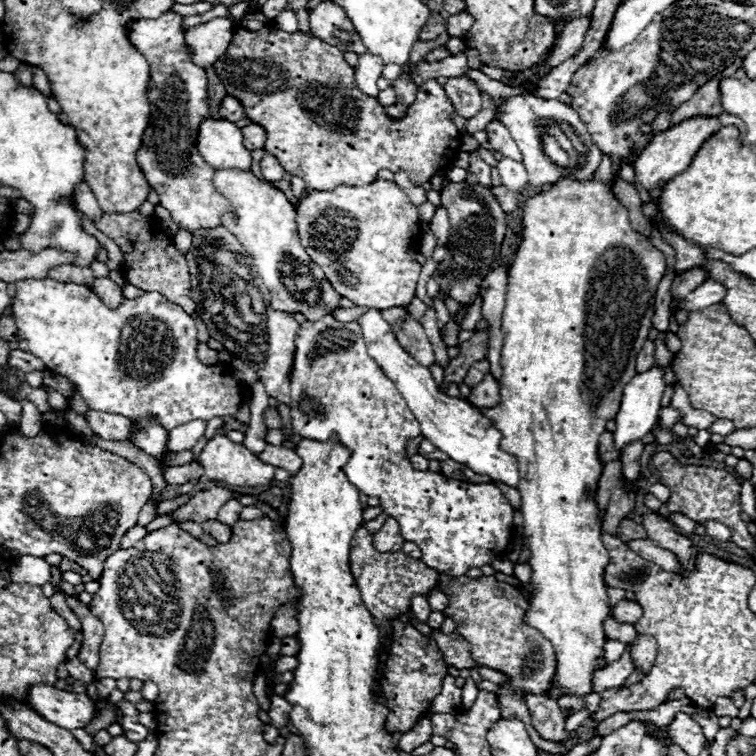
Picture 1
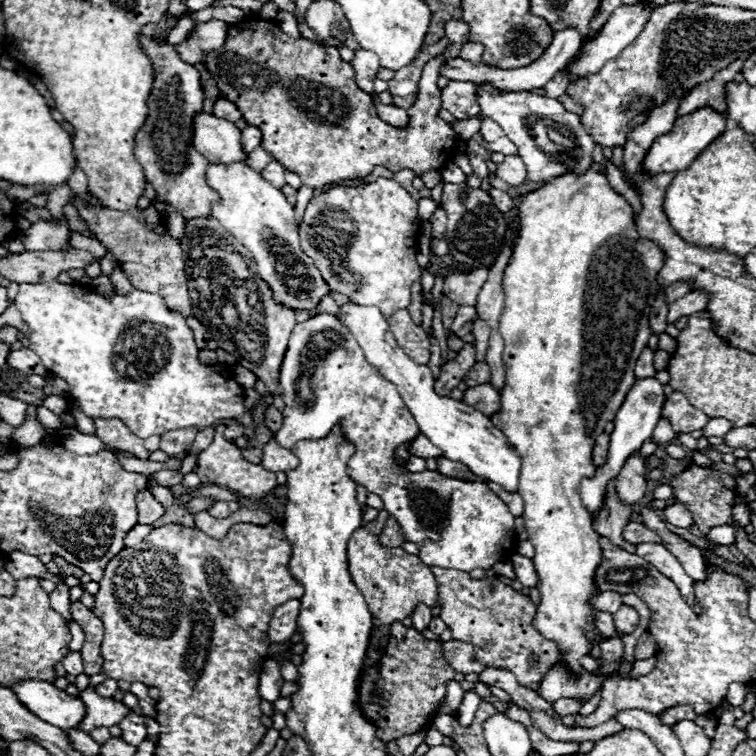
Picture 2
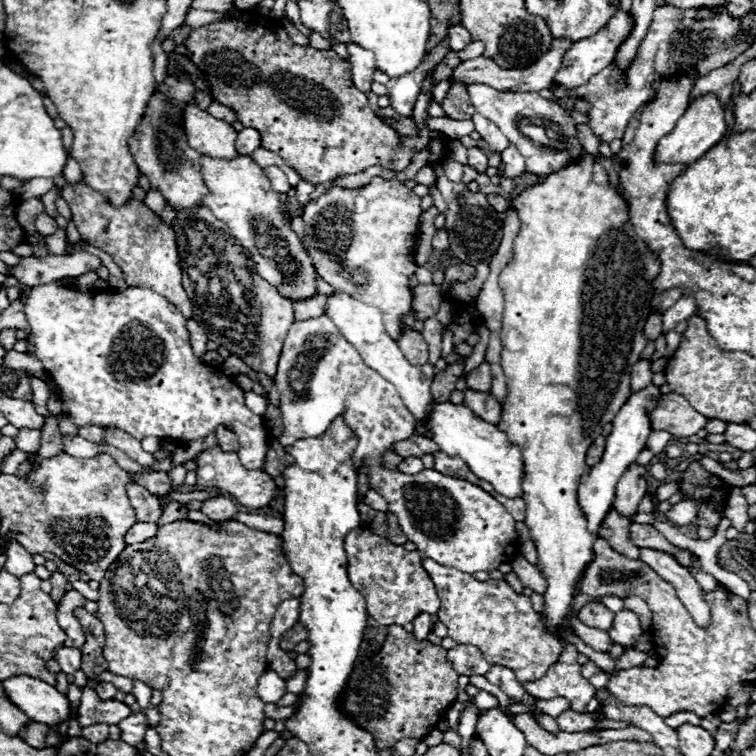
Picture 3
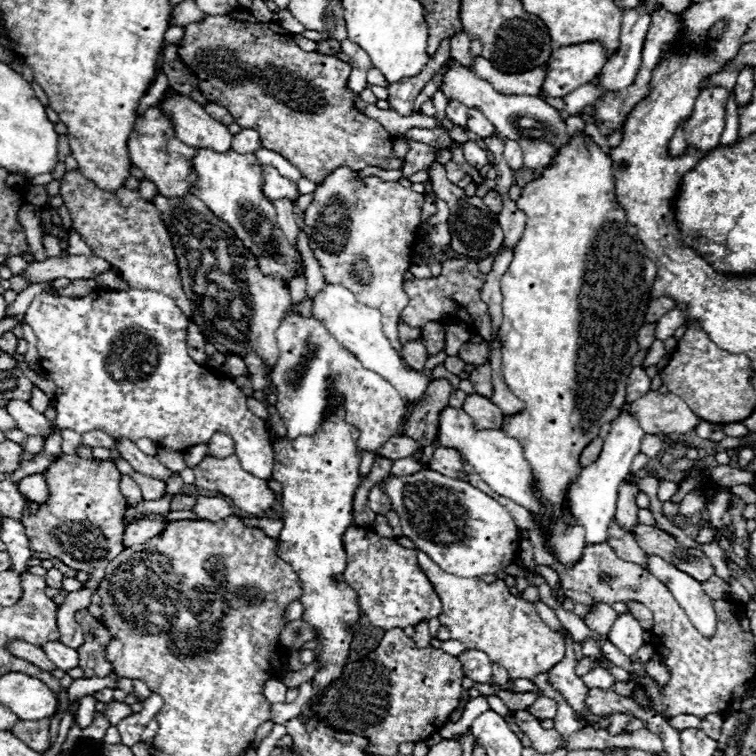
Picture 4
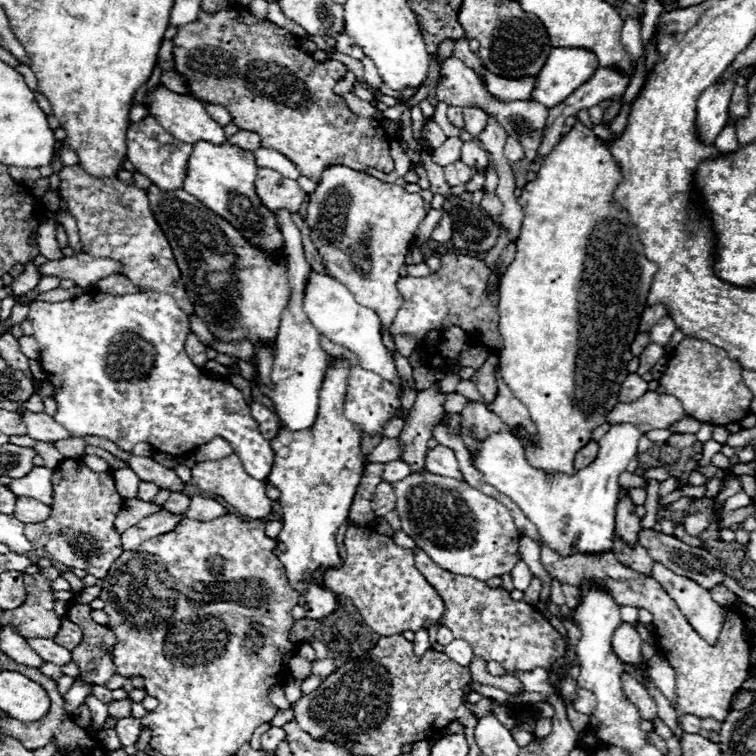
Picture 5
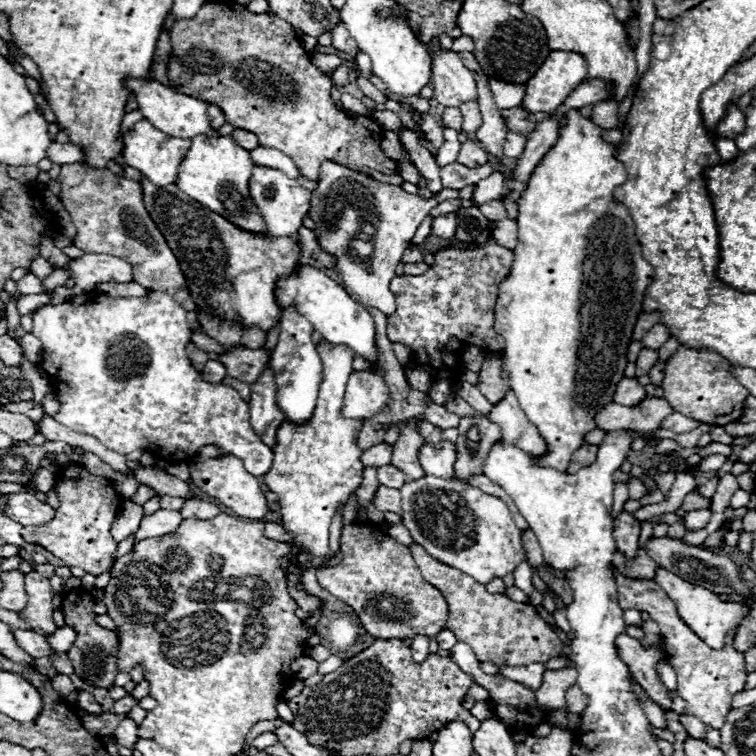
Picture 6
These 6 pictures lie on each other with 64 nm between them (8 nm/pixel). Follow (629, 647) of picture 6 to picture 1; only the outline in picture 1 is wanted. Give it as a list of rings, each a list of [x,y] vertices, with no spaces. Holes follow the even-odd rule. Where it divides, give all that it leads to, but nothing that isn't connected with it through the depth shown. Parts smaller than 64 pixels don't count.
[[[622,600],[618,602],[618,606],[614,608],[612,616],[620,622],[620,624],[636,624],[642,618],[642,608],[638,602],[630,602],[630,600]]]

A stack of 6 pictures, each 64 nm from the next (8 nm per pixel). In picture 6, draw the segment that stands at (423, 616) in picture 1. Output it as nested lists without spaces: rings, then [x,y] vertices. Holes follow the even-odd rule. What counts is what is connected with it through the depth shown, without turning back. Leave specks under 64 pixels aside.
[[[424,636],[414,638],[410,650],[412,650],[412,658],[414,658],[414,662],[416,662],[416,664],[422,664],[422,662],[428,658],[428,640],[426,640]]]

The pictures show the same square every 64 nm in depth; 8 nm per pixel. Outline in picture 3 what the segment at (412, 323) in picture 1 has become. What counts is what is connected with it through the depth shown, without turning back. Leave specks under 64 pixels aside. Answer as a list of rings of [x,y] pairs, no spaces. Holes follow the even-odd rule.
[[[406,332],[400,334],[398,346],[404,354],[404,358],[412,364],[412,366],[422,366],[428,362],[428,346],[422,338],[420,332]]]

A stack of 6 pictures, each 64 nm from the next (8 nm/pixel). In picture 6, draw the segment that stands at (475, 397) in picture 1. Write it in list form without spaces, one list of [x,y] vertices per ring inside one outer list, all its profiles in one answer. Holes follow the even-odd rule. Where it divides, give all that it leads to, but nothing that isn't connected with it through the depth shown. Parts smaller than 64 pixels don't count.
[[[488,416],[478,418],[460,418],[458,426],[458,442],[456,442],[456,476],[452,480],[458,480],[462,484],[468,484],[468,478],[474,474],[484,474],[486,458],[492,450],[492,446],[500,440],[500,428],[488,420]]]

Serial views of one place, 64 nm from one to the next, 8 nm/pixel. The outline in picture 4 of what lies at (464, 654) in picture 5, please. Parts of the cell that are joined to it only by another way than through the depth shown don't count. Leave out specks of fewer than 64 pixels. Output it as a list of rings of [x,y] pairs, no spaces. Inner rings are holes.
[[[448,640],[448,642],[442,642],[442,650],[444,650],[446,654],[458,658],[458,654],[464,654],[468,648],[466,648],[462,642],[458,642],[458,640]]]

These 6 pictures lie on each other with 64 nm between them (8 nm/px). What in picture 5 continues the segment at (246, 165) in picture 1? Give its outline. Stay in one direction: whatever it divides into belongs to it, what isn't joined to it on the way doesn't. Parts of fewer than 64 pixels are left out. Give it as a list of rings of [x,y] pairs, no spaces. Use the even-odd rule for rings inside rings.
[[[154,86],[150,88],[150,92],[146,94],[144,98],[144,104],[148,106],[148,114],[154,116],[160,126],[166,126],[166,130],[170,130],[170,134],[174,134],[176,140],[182,140],[182,142],[198,142],[198,140],[208,140],[208,142],[214,142],[214,144],[222,144],[226,142],[226,136],[224,136],[224,130],[222,126],[218,126],[206,112],[206,106],[202,100],[196,100],[192,96],[186,96],[186,94],[176,94],[164,86]]]

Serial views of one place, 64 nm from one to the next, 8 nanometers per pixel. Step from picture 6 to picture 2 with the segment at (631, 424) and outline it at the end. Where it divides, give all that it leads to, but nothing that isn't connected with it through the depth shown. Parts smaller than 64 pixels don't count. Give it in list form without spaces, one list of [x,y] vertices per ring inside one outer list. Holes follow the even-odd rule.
[[[676,392],[676,394],[670,394],[666,400],[664,400],[664,406],[662,406],[662,418],[668,418],[672,430],[676,434],[684,432],[684,434],[690,434],[694,430],[702,430],[706,426],[706,422],[710,420],[702,410],[696,410],[684,394]]]

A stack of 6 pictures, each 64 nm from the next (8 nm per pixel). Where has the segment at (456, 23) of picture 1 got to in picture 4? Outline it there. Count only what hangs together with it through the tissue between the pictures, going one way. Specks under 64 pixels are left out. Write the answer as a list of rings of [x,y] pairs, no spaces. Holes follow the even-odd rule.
[[[458,32],[450,38],[452,44],[452,58],[458,60],[464,66],[472,66],[474,64],[474,56],[470,54],[470,38],[464,32]]]

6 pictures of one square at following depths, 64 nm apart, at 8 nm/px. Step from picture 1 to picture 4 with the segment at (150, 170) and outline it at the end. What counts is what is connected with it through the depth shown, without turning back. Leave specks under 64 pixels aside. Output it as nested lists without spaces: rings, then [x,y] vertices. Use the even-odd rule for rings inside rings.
[[[158,106],[150,108],[144,116],[140,116],[128,136],[128,154],[132,158],[132,164],[144,172],[144,178],[158,186],[160,194],[170,198],[190,192],[188,186],[196,180],[196,174],[192,170],[194,152],[196,148],[186,146],[176,138],[170,122],[164,118]]]

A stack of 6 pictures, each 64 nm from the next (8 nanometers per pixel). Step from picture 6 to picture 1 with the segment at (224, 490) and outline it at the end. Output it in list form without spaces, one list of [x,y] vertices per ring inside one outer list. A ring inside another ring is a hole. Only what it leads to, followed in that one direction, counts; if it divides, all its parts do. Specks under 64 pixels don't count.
[[[216,434],[204,446],[198,462],[204,468],[204,476],[202,476],[204,482],[212,480],[212,482],[222,482],[222,484],[228,484],[228,486],[240,488],[240,490],[260,490],[260,488],[268,488],[274,480],[274,468],[272,466],[262,464],[260,458],[256,458],[248,448],[228,440],[224,434]]]

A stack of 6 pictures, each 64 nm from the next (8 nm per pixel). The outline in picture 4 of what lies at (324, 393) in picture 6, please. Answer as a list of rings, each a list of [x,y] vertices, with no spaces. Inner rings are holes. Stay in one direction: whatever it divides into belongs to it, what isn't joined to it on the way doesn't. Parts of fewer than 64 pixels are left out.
[[[340,406],[334,414],[330,414],[322,420],[322,426],[316,430],[316,434],[298,436],[294,440],[288,440],[286,436],[282,436],[272,444],[274,446],[272,480],[282,484],[282,522],[284,522],[284,528],[278,536],[278,540],[284,544],[286,550],[282,550],[280,558],[284,562],[288,562],[290,568],[300,578],[300,586],[302,586],[302,592],[304,592],[300,596],[300,604],[304,606],[302,620],[316,628],[318,640],[320,640],[320,646],[316,648],[316,660],[326,664],[326,668],[318,670],[316,676],[314,676],[316,694],[320,694],[334,678],[338,678],[342,674],[342,666],[346,664],[346,656],[348,656],[350,640],[352,640],[350,626],[360,616],[360,608],[358,608],[354,590],[350,590],[350,586],[346,586],[344,582],[336,584],[332,580],[334,574],[340,574],[346,568],[346,552],[344,552],[344,546],[342,546],[342,534],[346,532],[348,526],[354,524],[352,500],[354,500],[354,492],[360,484],[358,438],[360,438],[360,432],[344,420],[344,408]]]

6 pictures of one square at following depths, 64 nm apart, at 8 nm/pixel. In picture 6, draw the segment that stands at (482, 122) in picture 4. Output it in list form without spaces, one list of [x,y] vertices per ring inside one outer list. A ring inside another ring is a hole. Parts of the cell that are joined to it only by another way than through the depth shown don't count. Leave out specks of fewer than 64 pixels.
[[[468,100],[460,106],[460,112],[464,116],[464,126],[462,130],[464,132],[476,132],[480,122],[482,122],[482,116],[480,116],[480,110],[478,110],[478,102],[476,100]]]

